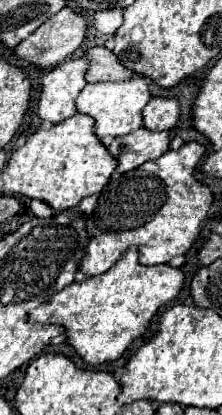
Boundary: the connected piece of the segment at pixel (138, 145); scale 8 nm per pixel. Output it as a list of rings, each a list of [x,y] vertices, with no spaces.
[[[146,127],[124,137],[116,137],[108,145],[108,151],[118,159],[118,173],[136,169],[142,163],[164,155],[168,149],[170,131],[148,131]]]

